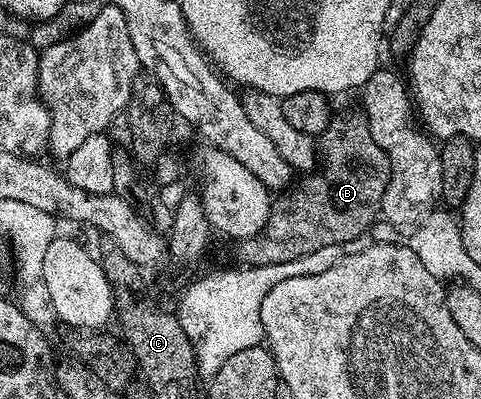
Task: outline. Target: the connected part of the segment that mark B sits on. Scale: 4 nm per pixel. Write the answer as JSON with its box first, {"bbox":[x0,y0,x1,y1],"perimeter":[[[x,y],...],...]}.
{"bbox":[233,109,391,267],"perimeter":[[[338,109],[334,113],[329,127],[319,136],[319,158],[324,166],[325,162],[329,162],[325,171],[323,166],[320,172],[306,173],[301,183],[298,181],[292,188],[278,193],[272,199],[265,227],[255,236],[242,238],[234,245],[237,247],[234,248],[233,254],[241,261],[238,263],[242,267],[287,264],[291,260],[299,260],[299,256],[307,256],[307,252],[327,248],[327,244],[343,244],[347,240],[355,240],[355,236],[363,236],[374,229],[373,221],[378,221],[381,212],[381,201],[389,183],[391,164],[389,154],[383,152],[383,148],[375,144],[375,136],[371,136],[371,128],[367,124],[364,110]]]}

